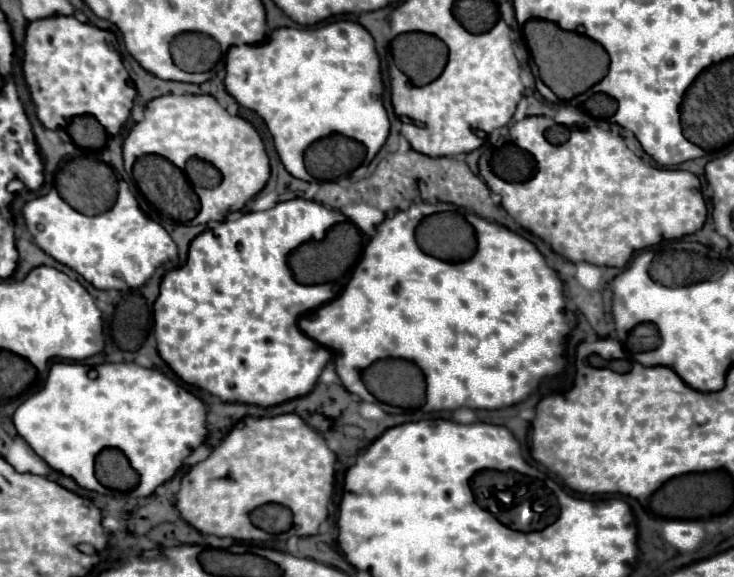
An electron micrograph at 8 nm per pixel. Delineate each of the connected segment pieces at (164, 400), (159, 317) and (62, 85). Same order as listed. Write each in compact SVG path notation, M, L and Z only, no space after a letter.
M75 362L51 364L45 386L37 394L31 394L15 410L13 424L19 436L33 448L37 456L41 456L53 470L71 476L81 488L102 495L111 495L112 490L131 492L137 486L137 474L139 474L139 484L132 491L133 496L137 498L148 497L159 484L173 478L173 474L181 468L183 460L189 456L189 450L201 446L207 434L203 402L197 396L189 394L179 384L175 384L165 374L149 368L141 368L135 362L99 364L95 368Z
M295 198L275 204L271 210L232 213L217 224L215 230L205 230L195 236L189 246L187 262L163 276L159 296L153 304L153 330L159 356L181 380L219 396L223 402L243 402L267 408L305 396L315 386L323 366L331 358L331 352L305 336L299 328L295 330L297 318L335 296L333 288L325 282L335 282L343 278L349 266L353 268L359 258L359 244L363 250L363 236L357 226L345 222L345 230L333 234L329 242L309 246L309 250L293 248L307 240L321 240L327 230L343 220L345 216L341 212L329 210L313 200Z
M51 16L37 22L29 22L23 48L25 48L23 76L29 86L31 98L37 106L37 118L45 128L59 130L65 126L67 118L73 118L67 132L79 148L101 148L107 142L107 134L115 136L121 130L123 122L131 114L135 88L131 88L129 74L123 68L123 62L119 58L113 32L95 28L91 24L83 24L73 16Z

